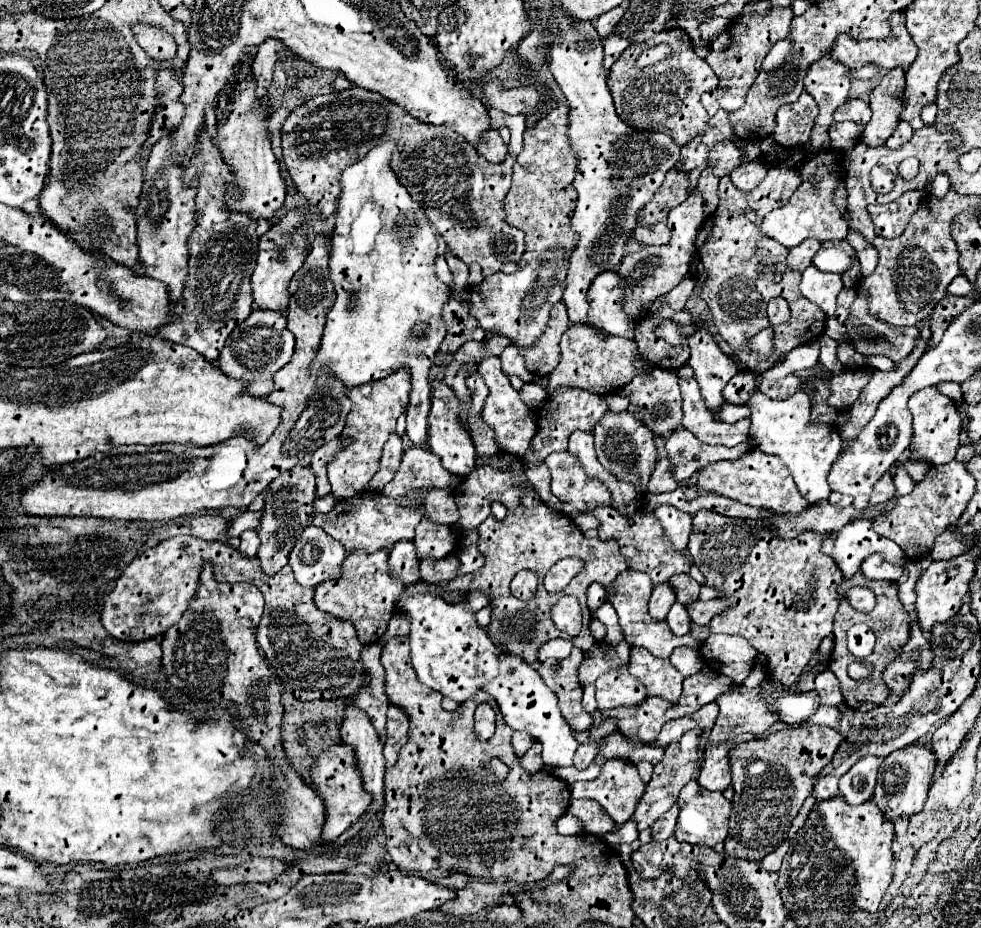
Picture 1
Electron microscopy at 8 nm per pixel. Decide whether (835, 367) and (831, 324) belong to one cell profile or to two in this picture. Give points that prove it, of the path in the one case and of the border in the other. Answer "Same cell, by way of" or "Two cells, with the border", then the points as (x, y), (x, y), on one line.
Two cells, with the border (824, 334), (828, 335), (828, 337), (831, 337), (832, 339), (834, 339), (834, 341), (837, 341), (839, 344)

